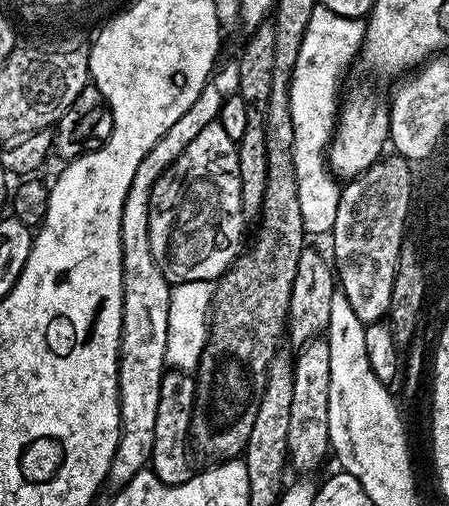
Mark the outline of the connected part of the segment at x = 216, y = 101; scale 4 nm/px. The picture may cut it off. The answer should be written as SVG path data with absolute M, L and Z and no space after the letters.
M211 81L200 89L200 97L188 105L188 110L180 116L148 149L148 153L136 165L136 177L132 177L132 185L128 185L128 197L124 197L124 213L120 217L120 237L122 238L122 340L118 350L118 400L120 401L120 441L116 445L116 453L112 457L109 482L121 485L129 481L136 473L140 473L150 462L152 453L152 437L156 437L156 408L160 405L160 385L162 376L168 370L166 361L166 346L168 345L168 301L170 300L171 283L164 277L156 257L150 248L150 194L156 181L170 168L188 149L188 144L199 135L204 125L215 122L220 113L220 105L224 98L224 91Z

